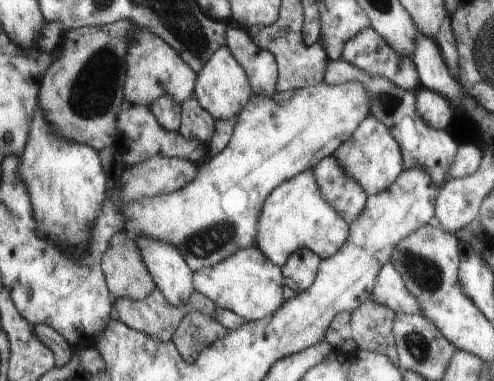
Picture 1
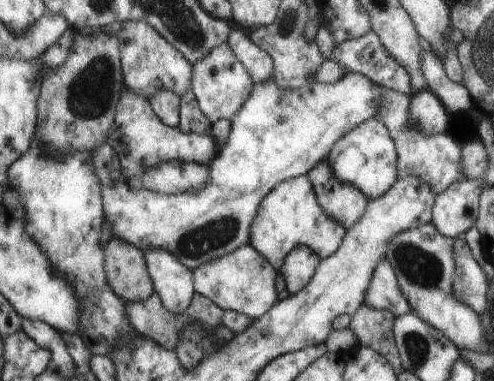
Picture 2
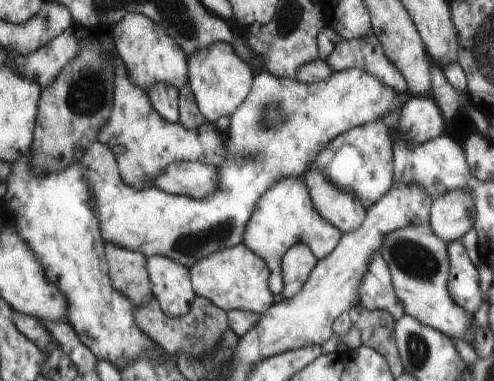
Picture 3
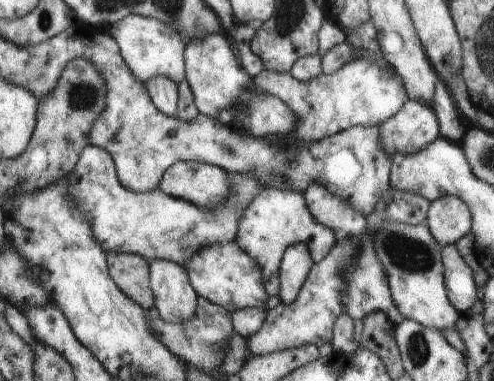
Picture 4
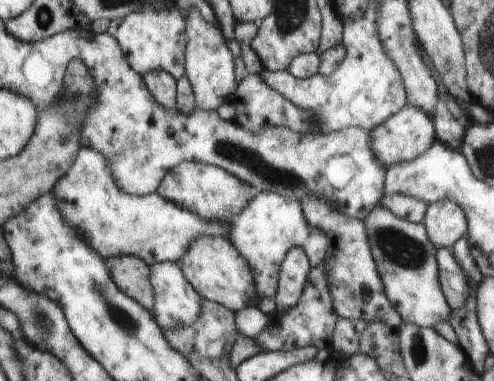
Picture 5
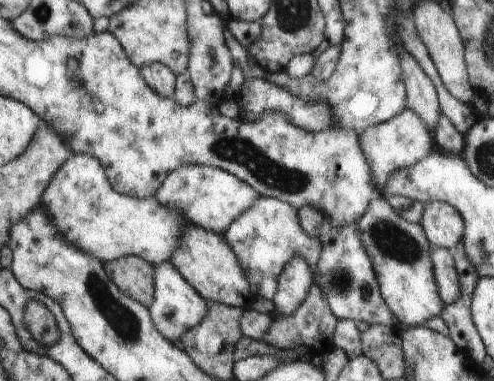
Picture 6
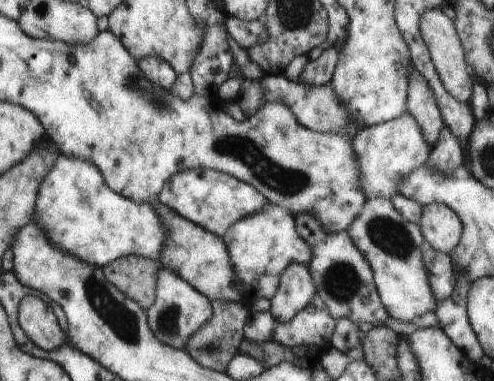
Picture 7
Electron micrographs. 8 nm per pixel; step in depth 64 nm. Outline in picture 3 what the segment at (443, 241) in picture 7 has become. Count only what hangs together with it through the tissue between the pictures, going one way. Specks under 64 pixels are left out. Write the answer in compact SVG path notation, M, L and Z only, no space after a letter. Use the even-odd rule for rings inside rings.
M449 190L431 204L431 230L445 242L463 238L475 222L475 200L469 190Z

